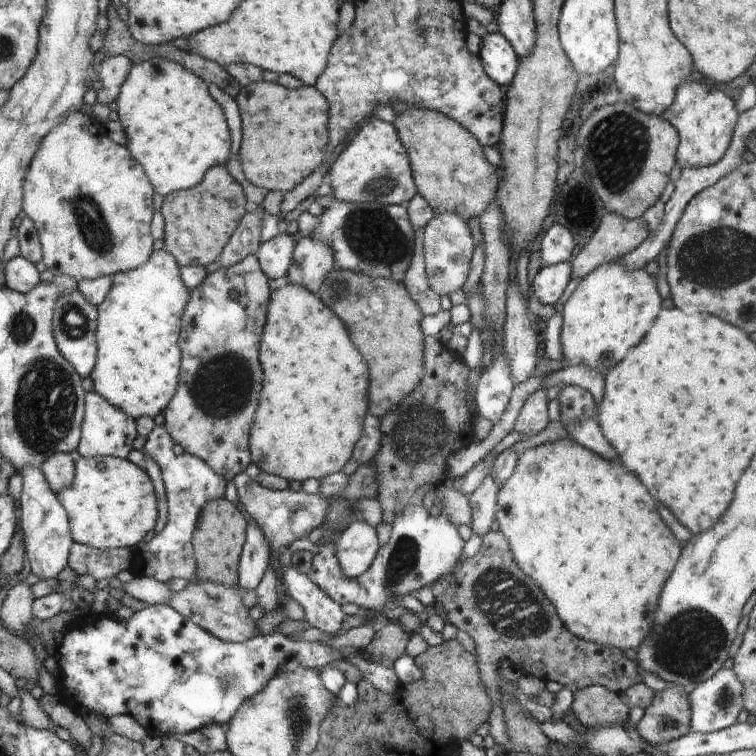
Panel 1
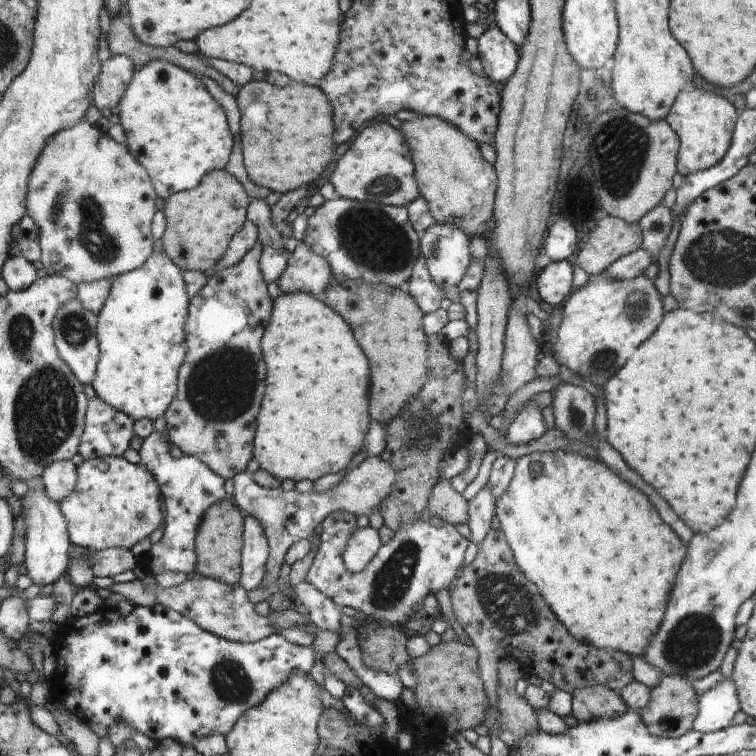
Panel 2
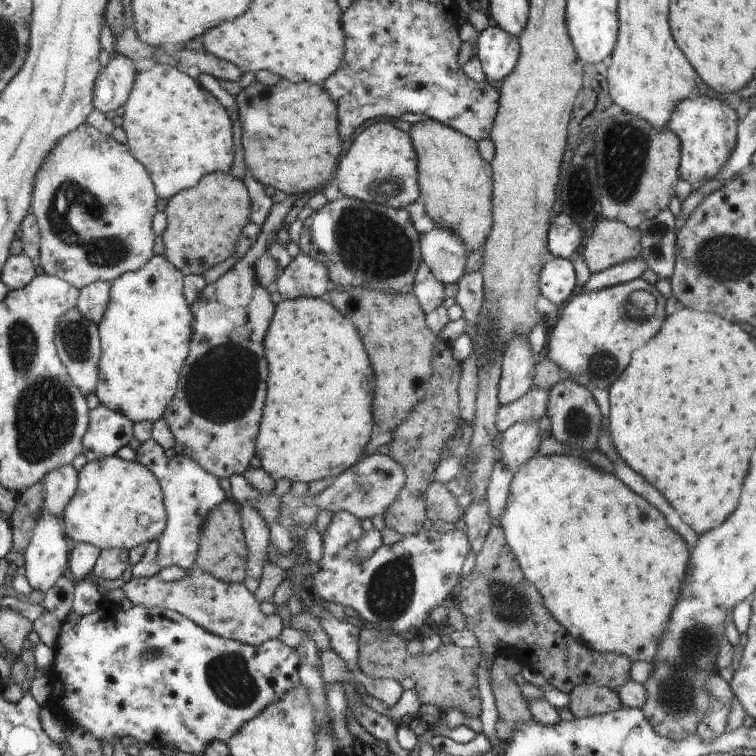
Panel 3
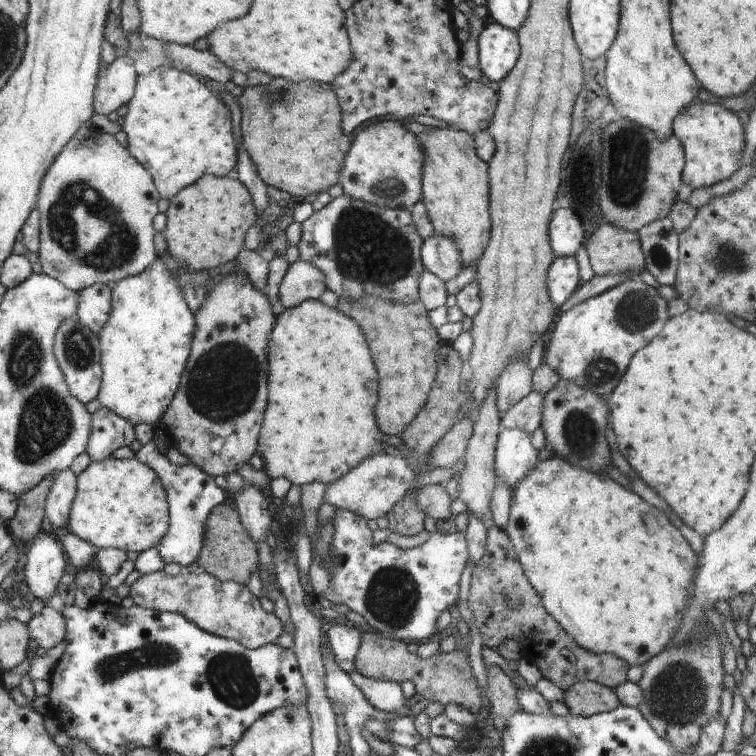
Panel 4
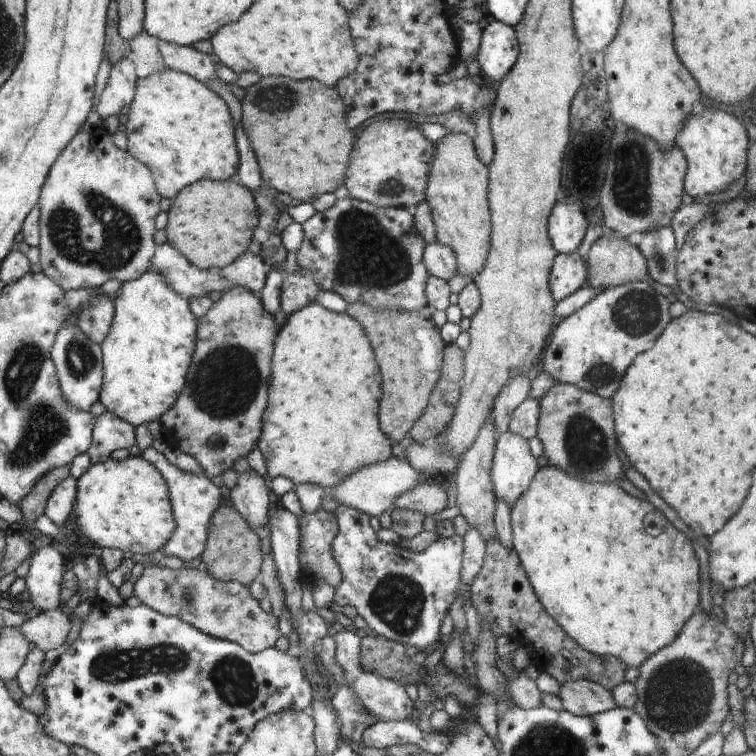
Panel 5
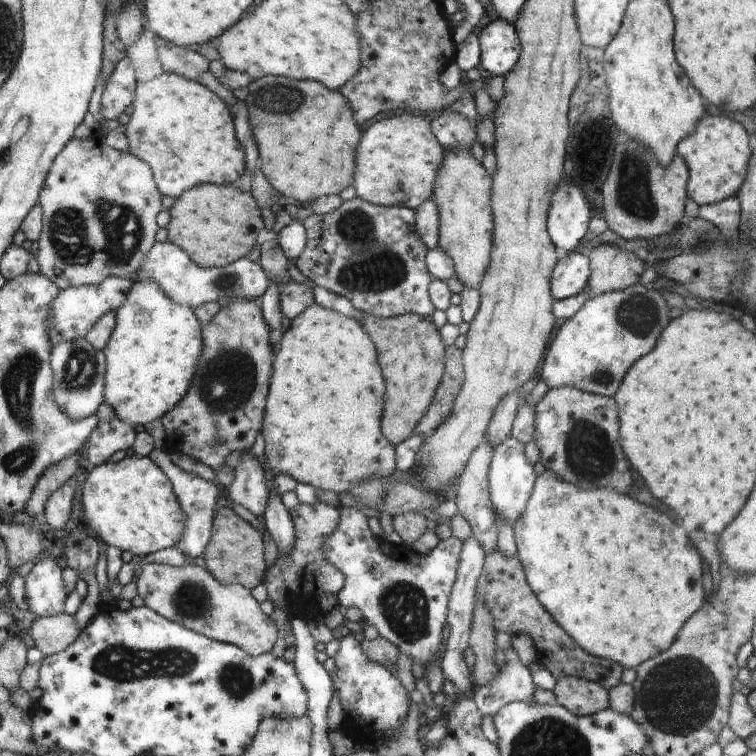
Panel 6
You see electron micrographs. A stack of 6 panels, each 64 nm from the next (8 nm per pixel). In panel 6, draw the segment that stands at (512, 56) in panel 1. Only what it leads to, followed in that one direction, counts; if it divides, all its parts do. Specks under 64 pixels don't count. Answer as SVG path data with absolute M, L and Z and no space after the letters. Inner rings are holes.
M502 17L487 18L478 28L481 48L479 68L483 74L510 74L522 55L522 41L515 25Z

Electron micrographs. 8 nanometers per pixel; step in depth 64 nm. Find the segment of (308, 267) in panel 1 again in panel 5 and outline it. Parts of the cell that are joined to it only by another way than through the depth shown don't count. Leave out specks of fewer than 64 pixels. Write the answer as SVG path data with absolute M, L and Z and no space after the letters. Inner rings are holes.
M298 271L293 276L286 274L280 287L281 308L288 317L314 301L320 290L310 273Z

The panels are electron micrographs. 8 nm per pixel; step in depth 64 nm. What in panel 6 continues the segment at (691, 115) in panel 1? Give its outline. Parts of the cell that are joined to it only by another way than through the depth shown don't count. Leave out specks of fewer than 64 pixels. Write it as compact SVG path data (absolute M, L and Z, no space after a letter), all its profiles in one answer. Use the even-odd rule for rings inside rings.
M705 116L700 119L699 126L687 138L682 140L678 146L676 154L680 155L690 168L690 178L688 179L688 198L694 200L696 204L716 204L720 200L734 196L738 190L742 190L740 186L746 182L746 170L750 170L750 138L746 134L746 130L726 116Z

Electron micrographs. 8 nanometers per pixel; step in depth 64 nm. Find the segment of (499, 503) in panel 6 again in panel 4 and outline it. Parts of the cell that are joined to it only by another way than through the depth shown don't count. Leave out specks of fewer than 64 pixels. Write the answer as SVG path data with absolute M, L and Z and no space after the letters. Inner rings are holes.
M501 429L495 446L495 475L514 492L517 484L539 464L538 451L530 443L532 433L524 429Z

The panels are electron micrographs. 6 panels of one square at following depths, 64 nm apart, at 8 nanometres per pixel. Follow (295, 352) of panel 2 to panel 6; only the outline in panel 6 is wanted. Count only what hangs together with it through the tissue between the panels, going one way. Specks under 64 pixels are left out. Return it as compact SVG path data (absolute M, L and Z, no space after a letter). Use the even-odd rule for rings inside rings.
M318 303L306 307L294 320L291 320L292 326L282 335L279 349L276 351L276 376L272 379L272 396L267 396L268 416L263 416L262 430L265 440L265 457L267 465L275 474L289 474L297 483L304 483L313 486L315 489L323 488L324 490L334 490L339 494L351 493L366 481L372 479L382 479L394 475L397 468L394 462L394 446L386 442L386 437L381 431L381 416L384 408L386 387L380 366L378 366L378 354L368 338L367 331L362 328L360 322L355 321L352 317L341 315L332 309L325 309Z

